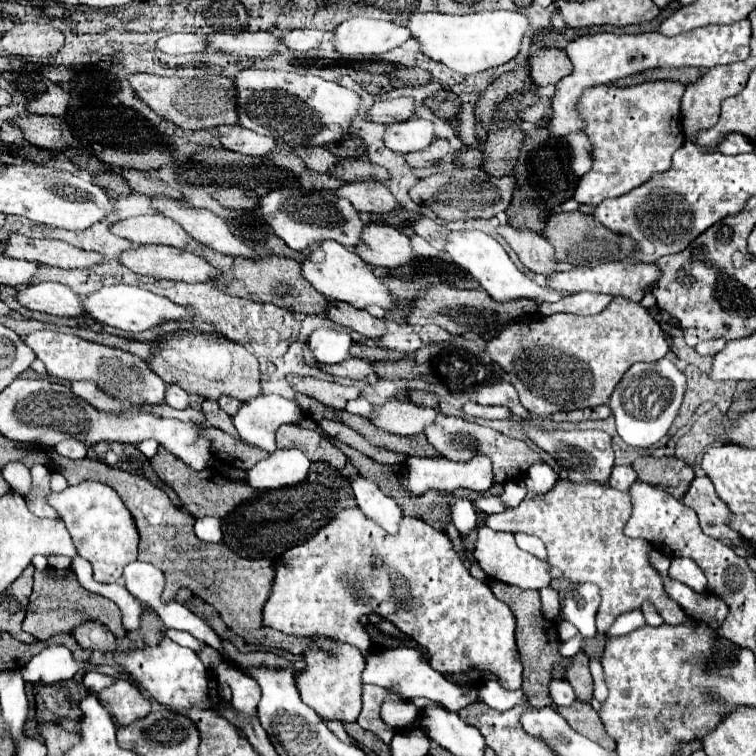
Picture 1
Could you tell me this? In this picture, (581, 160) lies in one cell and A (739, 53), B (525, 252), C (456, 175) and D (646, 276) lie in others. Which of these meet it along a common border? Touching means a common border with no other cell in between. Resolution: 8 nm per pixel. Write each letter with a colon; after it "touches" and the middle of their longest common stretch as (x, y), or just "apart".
A: touches (571, 132)
B: apart
C: apart
D: apart

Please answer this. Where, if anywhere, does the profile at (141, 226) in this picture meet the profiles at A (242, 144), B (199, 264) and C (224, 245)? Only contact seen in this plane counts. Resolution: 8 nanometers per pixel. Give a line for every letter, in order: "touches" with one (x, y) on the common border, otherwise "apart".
A: apart
B: touches (165, 245)
C: touches (180, 226)

